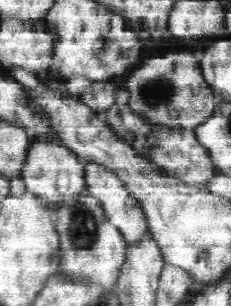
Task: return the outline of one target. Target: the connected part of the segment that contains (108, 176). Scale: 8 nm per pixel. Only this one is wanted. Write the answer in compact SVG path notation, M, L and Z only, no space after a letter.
M98 161L85 162L85 183L99 198L110 223L117 225L128 242L138 241L146 233L147 219L138 198L129 192L116 170Z

